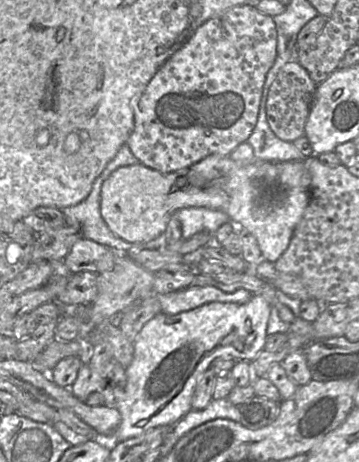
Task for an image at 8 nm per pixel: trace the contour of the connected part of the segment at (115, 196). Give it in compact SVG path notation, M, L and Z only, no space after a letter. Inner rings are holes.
M212 154L188 167L170 173L161 173L160 171L147 167L142 163L138 163L134 165L119 167L118 169L113 171L111 175L105 180L101 191L100 210L104 221L114 234L116 234L118 237L122 238L127 242L136 244L145 244L159 239L164 233L167 223L172 214L181 208L204 207L208 209L219 210L226 213L229 216L229 223L232 227L234 226L239 228L239 225L242 225L250 233L252 233L257 240L262 257L270 261L271 263L274 263L288 247L294 229L304 214L304 211L310 200L310 184L311 177L308 170L305 167L304 159L291 160L285 162L269 162L258 160L255 158L255 160L249 164L238 164L237 162L233 161L229 156ZM274 181L276 181L277 187L274 190L268 191L267 187Z

